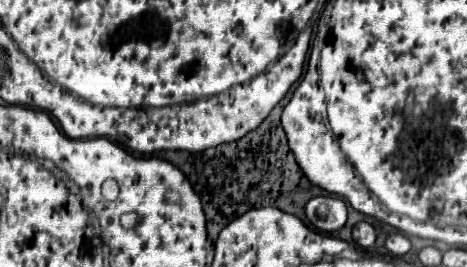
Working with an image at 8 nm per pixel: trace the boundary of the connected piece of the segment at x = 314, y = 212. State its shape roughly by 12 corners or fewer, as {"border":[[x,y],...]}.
{"border":[[316,196],[306,204],[308,222],[320,232],[346,224],[346,202]]}

